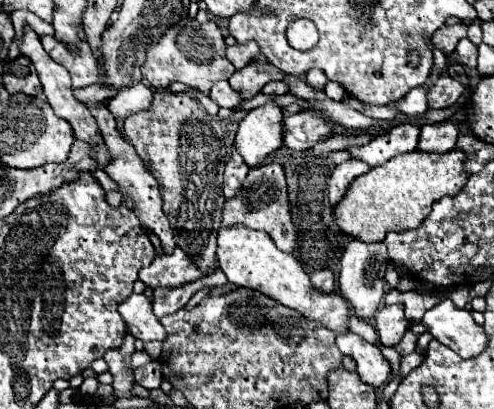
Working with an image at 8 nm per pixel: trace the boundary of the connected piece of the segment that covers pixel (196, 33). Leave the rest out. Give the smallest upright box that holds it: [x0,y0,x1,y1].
[141,19,235,95]

